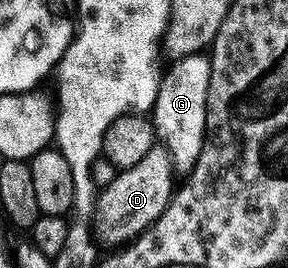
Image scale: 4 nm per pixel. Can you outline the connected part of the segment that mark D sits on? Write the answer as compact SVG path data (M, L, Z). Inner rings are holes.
M155 144L144 160L132 164L132 168L115 173L112 184L101 187L96 200L96 215L92 220L96 238L103 247L117 248L143 234L169 206L174 197L174 155L169 147Z

